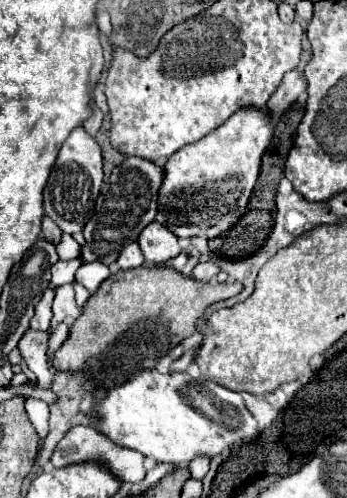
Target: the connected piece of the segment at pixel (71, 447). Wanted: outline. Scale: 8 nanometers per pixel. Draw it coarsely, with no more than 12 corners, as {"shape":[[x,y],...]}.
{"shape":[[90,425],[72,427],[50,463],[98,463],[118,481],[142,481],[144,455]]}

